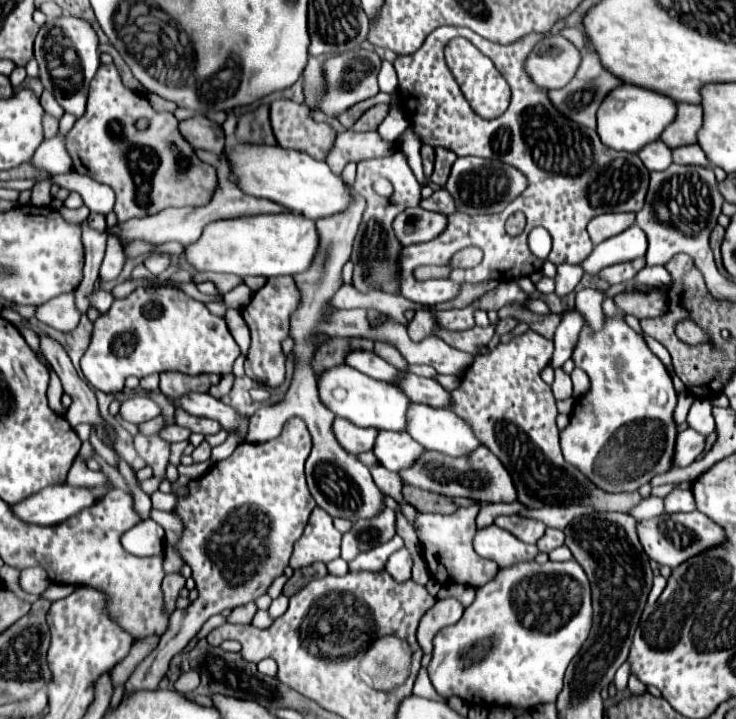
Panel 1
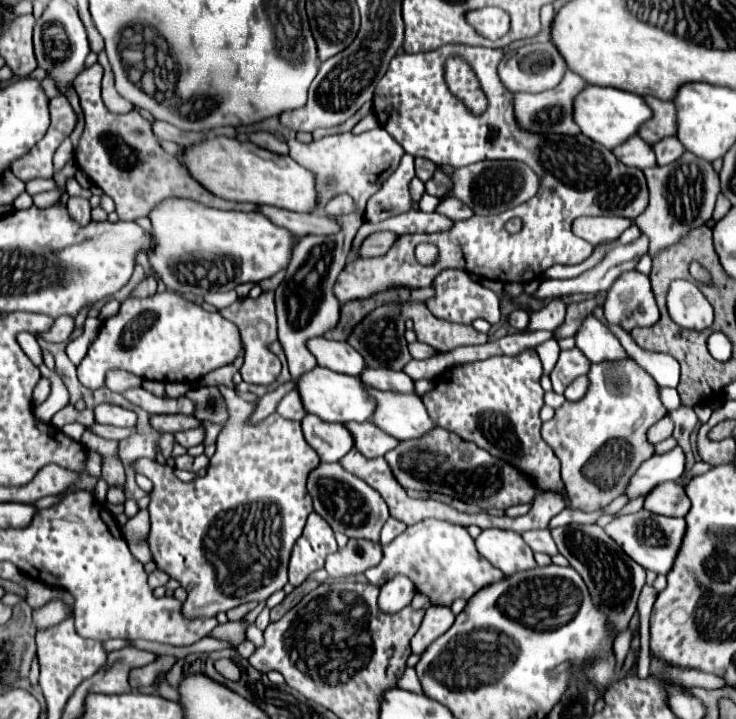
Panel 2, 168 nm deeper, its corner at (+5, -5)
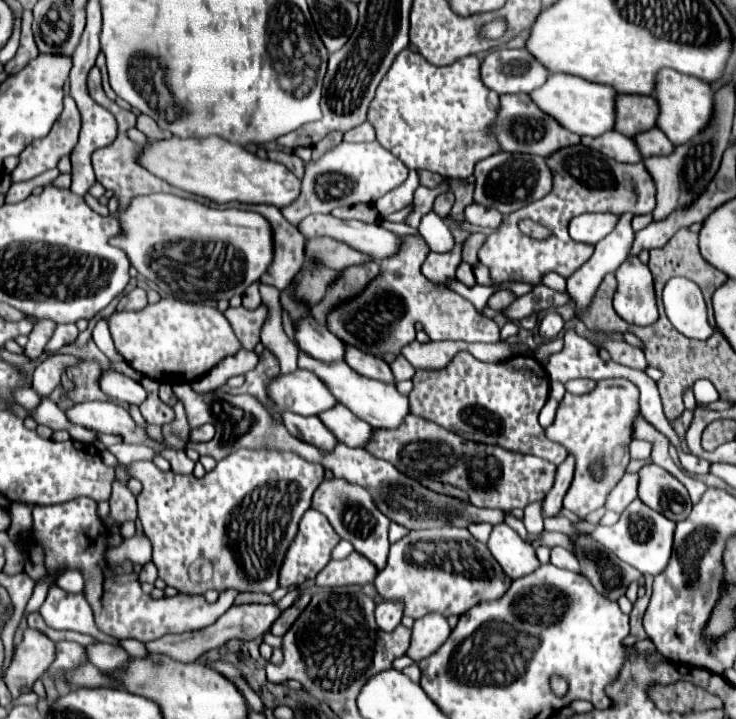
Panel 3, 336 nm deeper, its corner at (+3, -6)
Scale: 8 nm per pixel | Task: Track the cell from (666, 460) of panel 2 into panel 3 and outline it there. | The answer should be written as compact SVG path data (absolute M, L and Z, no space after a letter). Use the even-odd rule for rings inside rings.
M625 474L619 484L609 492L605 508L621 514L631 504L631 500L637 498L637 478L637 474Z

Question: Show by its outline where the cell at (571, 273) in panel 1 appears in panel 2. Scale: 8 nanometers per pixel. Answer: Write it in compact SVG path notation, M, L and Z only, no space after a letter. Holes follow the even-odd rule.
M555 297L543 309L531 313L527 331L537 331L537 329L553 331L553 329L557 329L557 325L561 323L563 317L565 317L565 303L561 301L561 297Z

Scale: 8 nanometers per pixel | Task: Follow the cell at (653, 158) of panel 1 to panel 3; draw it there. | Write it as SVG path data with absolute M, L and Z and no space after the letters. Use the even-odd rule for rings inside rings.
M615 130L611 132L605 132L601 136L583 136L581 138L583 146L591 148L591 150L597 150L617 162L625 162L625 164L635 164L635 162L643 162L643 156L639 154L635 142L629 138L629 136L623 136Z

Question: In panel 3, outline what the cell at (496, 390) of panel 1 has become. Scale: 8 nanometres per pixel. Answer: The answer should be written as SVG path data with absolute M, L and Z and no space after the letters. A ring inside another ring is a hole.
M463 350L463 352L457 352L445 368L439 368L439 370L417 368L411 382L413 382L413 390L409 392L409 412L415 416L421 416L451 432L457 432L459 436L467 440L497 444L505 450L513 450L521 454L533 454L557 466L567 458L567 450L563 448L563 444L549 440L545 436L545 428L541 428L537 422L537 416L549 398L549 376L543 364L533 356L515 354L505 362L487 364L473 358L469 352Z

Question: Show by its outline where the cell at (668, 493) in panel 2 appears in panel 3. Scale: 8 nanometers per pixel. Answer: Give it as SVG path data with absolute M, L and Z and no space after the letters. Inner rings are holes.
M645 464L639 470L639 498L653 510L673 522L681 522L691 512L687 488L657 464Z

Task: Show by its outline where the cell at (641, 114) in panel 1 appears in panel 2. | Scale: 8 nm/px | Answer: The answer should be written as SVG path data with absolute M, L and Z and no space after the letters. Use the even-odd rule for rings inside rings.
M589 85L585 87L585 91L581 91L581 95L577 97L577 107L575 107L575 119L577 125L581 127L581 131L593 139L595 143L601 143L607 149L615 149L619 145L623 145L629 137L639 133L639 127L649 121L653 117L653 111L647 107L645 99L635 95L635 93L627 93L621 89L613 89L613 87L597 87L597 85Z

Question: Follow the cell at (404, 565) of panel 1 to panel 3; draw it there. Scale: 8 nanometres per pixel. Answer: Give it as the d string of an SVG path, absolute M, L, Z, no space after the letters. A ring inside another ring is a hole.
M385 600L383 604L379 604L375 608L375 618L377 618L377 626L383 630L383 632L391 632L399 626L401 618L403 618L403 604L401 602L389 602Z

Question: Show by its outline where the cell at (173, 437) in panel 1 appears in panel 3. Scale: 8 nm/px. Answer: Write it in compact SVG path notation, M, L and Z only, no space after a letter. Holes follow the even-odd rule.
M205 424L205 426L193 428L193 430L189 432L189 438L191 438L193 442L207 442L207 440L211 440L213 436L215 436L213 424Z

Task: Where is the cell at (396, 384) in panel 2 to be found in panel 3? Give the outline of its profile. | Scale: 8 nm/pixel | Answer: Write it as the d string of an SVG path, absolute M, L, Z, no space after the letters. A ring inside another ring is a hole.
M345 344L345 356L343 360L357 372L363 374L367 378L375 378L381 382L389 382L393 384L393 376L391 376L391 368L387 362L383 362L381 358L375 358L373 354L367 354L351 344Z

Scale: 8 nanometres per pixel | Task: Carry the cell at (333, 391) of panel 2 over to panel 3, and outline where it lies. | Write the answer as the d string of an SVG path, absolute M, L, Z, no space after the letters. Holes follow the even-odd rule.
M295 370L271 378L267 384L267 396L279 410L289 410L301 416L313 416L337 404L325 384L307 370Z

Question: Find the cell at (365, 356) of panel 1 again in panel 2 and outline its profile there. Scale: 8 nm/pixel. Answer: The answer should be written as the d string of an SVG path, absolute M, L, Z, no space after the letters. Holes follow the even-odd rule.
M321 337L321 339L311 339L309 349L313 351L317 363L331 371L359 377L365 369L365 359L349 343L327 341Z

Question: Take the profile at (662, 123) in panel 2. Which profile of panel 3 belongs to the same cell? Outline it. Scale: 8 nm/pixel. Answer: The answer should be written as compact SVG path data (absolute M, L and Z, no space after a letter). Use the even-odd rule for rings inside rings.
M623 96L615 98L615 130L625 136L649 130L657 120L657 102L653 96Z

